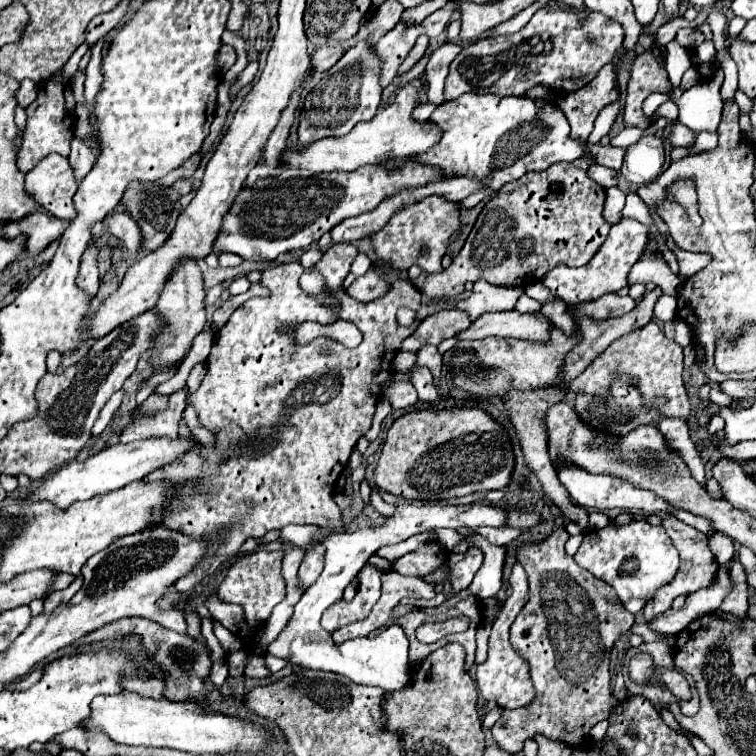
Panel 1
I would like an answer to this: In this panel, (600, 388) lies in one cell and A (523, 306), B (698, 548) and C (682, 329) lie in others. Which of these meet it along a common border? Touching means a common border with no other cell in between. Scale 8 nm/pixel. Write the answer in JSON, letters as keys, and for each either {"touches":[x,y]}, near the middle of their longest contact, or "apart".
{"A":"apart","B":"apart","C":{"touches":[678,344]}}

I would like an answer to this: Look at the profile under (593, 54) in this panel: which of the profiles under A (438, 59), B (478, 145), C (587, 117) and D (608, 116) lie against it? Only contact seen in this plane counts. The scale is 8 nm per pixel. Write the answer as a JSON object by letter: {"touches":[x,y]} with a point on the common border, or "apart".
{"A":{"touches":[448,71]},"B":{"touches":[485,94]},"C":{"touches":[594,76]},"D":"apart"}

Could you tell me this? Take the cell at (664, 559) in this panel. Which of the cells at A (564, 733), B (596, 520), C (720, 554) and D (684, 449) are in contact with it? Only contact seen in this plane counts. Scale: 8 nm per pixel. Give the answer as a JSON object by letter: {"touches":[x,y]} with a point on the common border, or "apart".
{"A":{"touches":[605,582]},"B":{"touches":[600,529]},"C":"apart","D":"apart"}

